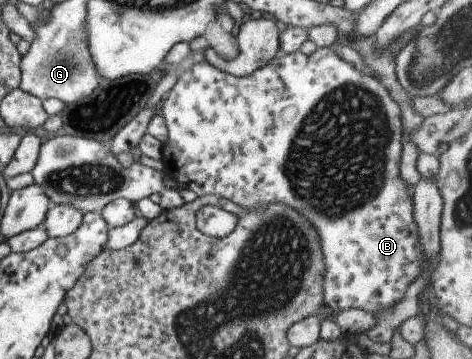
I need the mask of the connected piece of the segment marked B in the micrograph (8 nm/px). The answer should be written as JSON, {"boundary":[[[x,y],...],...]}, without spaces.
{"boundary":[[[331,46],[317,47],[311,55],[305,55],[300,50],[279,55],[269,65],[245,77],[237,77],[217,69],[205,59],[200,63],[197,61],[190,69],[180,74],[173,88],[161,101],[159,111],[163,114],[168,131],[167,141],[161,145],[164,173],[175,185],[192,189],[198,196],[215,193],[245,209],[251,209],[251,207],[259,209],[269,203],[283,203],[291,209],[297,209],[297,213],[301,213],[313,225],[313,229],[321,239],[319,243],[323,251],[323,301],[333,311],[339,313],[347,309],[362,309],[375,315],[381,311],[387,311],[405,297],[407,287],[421,275],[423,267],[427,265],[427,255],[421,249],[419,229],[413,219],[411,190],[399,175],[401,151],[403,151],[401,109],[391,99],[391,95],[379,80],[357,69],[345,59],[341,59]]]}

